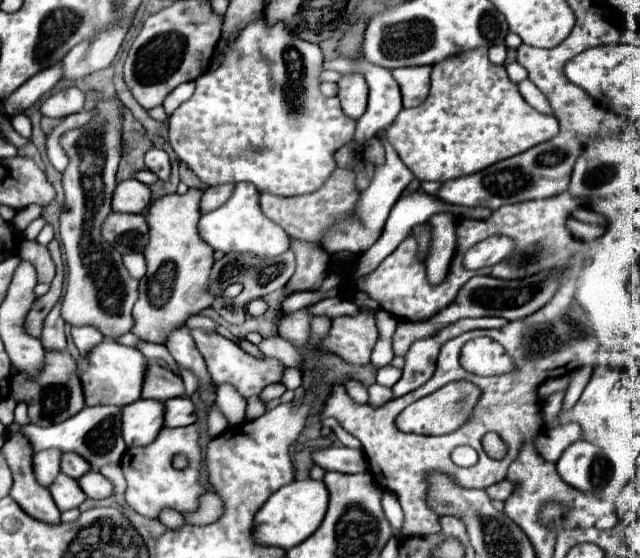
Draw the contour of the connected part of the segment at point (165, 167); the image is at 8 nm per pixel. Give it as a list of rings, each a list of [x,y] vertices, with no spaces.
[[[150,148],[146,152],[146,168],[148,170],[156,170],[156,176],[160,180],[168,180],[170,178],[170,162],[168,162],[168,154],[162,152],[160,148]]]

